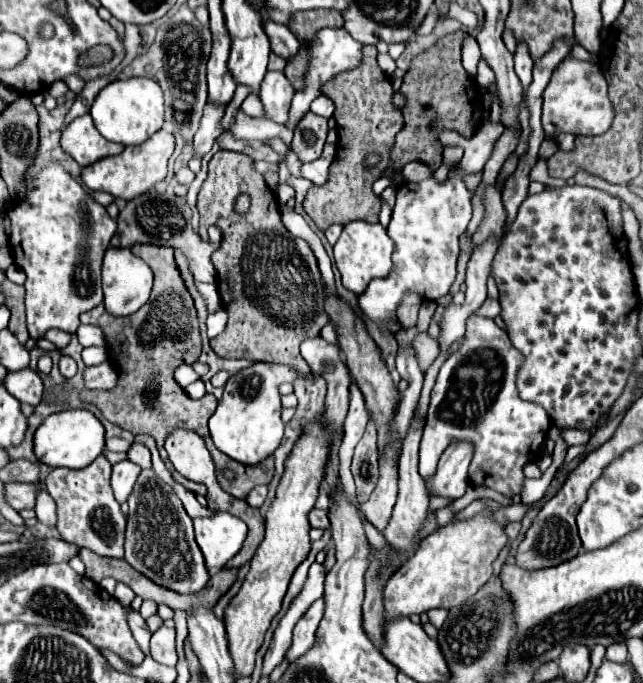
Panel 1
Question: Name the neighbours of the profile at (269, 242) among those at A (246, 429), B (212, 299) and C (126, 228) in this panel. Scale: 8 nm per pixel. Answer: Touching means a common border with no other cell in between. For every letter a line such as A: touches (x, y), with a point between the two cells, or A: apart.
A: touches (273, 362)
B: touches (219, 295)
C: touches (216, 249)

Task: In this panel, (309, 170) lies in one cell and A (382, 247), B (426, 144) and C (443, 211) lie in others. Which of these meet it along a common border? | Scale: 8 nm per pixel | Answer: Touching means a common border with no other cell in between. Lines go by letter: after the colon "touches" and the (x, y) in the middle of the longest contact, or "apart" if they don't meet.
A: apart
B: apart
C: apart

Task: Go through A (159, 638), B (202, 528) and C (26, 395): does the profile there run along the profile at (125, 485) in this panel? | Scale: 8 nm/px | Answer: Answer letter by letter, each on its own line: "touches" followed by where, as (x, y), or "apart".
A: apart
B: apart
C: apart

